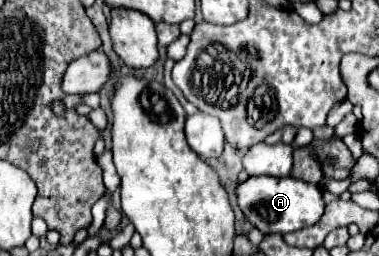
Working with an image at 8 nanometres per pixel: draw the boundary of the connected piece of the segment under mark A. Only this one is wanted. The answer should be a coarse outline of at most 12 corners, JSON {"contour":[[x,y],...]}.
{"contour":[[249,177],[237,189],[261,233],[315,225],[319,185],[295,177]]}

